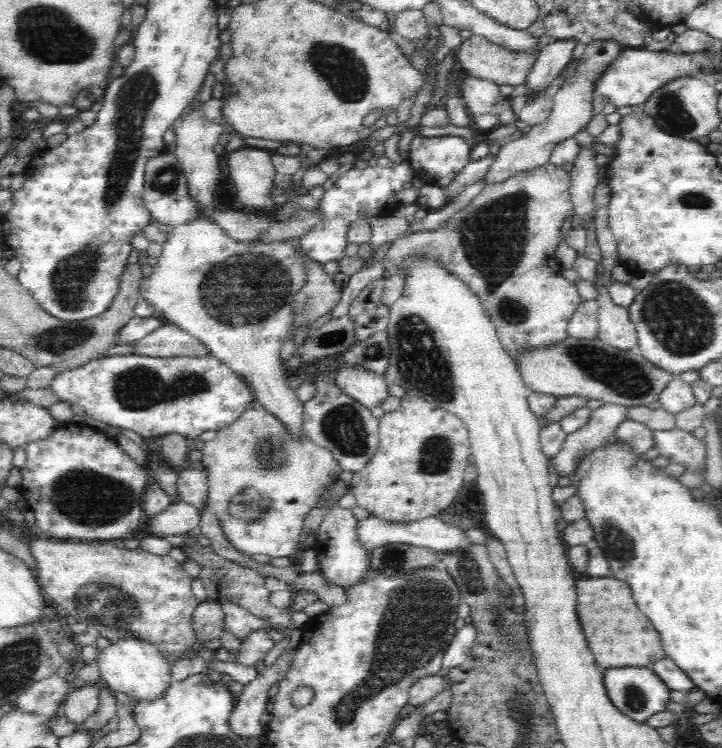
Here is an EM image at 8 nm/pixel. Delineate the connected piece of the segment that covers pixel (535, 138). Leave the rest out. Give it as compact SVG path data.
M613 40L588 42L580 60L578 60L578 68L576 68L574 76L568 82L564 82L556 92L552 100L553 106L550 115L540 124L527 128L520 138L501 145L495 154L495 161L490 165L483 178L485 184L498 184L498 182L504 182L516 174L544 166L549 162L554 145L572 138L574 134L586 127L591 118L595 116L592 111L595 82L599 81L608 65L611 65L611 62L614 62L623 50L625 48Z

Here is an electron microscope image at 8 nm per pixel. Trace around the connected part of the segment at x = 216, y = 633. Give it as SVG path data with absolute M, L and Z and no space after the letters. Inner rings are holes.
M207 601L200 603L192 615L191 625L197 641L221 638L225 620L220 603Z

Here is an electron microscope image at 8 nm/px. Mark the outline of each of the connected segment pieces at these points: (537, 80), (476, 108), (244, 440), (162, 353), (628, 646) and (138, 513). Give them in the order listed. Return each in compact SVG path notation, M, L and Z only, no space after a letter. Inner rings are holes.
M556 40L538 52L536 60L525 78L529 98L544 93L546 88L572 60L576 40Z
M465 73L459 90L472 118L485 114L496 115L499 118L498 125L513 125L519 118L512 110L510 97L502 95L496 83Z
M255 400L238 420L217 430L216 438L205 442L201 453L201 463L207 470L207 504L213 507L226 540L238 552L248 556L266 554L272 559L287 556L296 560L304 517L318 506L323 490L343 472L332 451L316 445L306 436L300 441L292 439L286 427Z
M171 323L160 326L149 336L131 345L133 355L150 355L155 358L202 358L211 355L204 344Z
M610 575L578 580L576 594L579 623L586 637L588 648L594 655L596 666L599 666L600 669L605 671L624 666L650 667L653 662L658 662L660 658L664 658L660 636L658 636L656 628L652 626L652 622L636 608L636 602L634 602L632 592L630 592L626 582L620 582Z
M70 421L68 423L60 423L56 426L56 430L52 432L49 438L45 440L38 440L30 442L26 447L26 462L21 468L22 482L18 487L21 493L22 499L25 500L30 506L32 514L35 518L32 520L35 522L40 535L50 537L52 539L66 539L75 541L112 541L115 538L128 539L134 535L138 535L143 530L144 526L144 514L143 514L143 498L146 492L146 486L148 486L150 478L148 472L142 465L137 464L116 442L115 438L108 436L105 432L96 430L87 424L78 424Z

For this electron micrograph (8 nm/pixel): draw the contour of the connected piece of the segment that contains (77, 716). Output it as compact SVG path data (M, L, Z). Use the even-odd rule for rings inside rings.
M84 685L79 688L72 688L71 692L63 702L60 716L76 723L76 726L84 724L88 717L98 706L98 686Z

